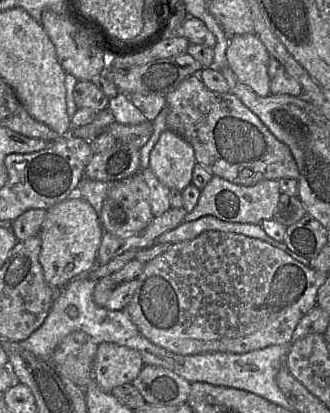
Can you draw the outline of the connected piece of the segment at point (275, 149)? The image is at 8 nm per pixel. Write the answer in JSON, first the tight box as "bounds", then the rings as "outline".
{"bounds":[165,75,299,186],"outline":[[[191,75],[168,93],[165,99],[167,130],[190,143],[196,161],[213,175],[244,186],[254,186],[262,180],[297,180],[299,171],[288,146],[279,141],[233,93],[211,91],[199,75]]]}

